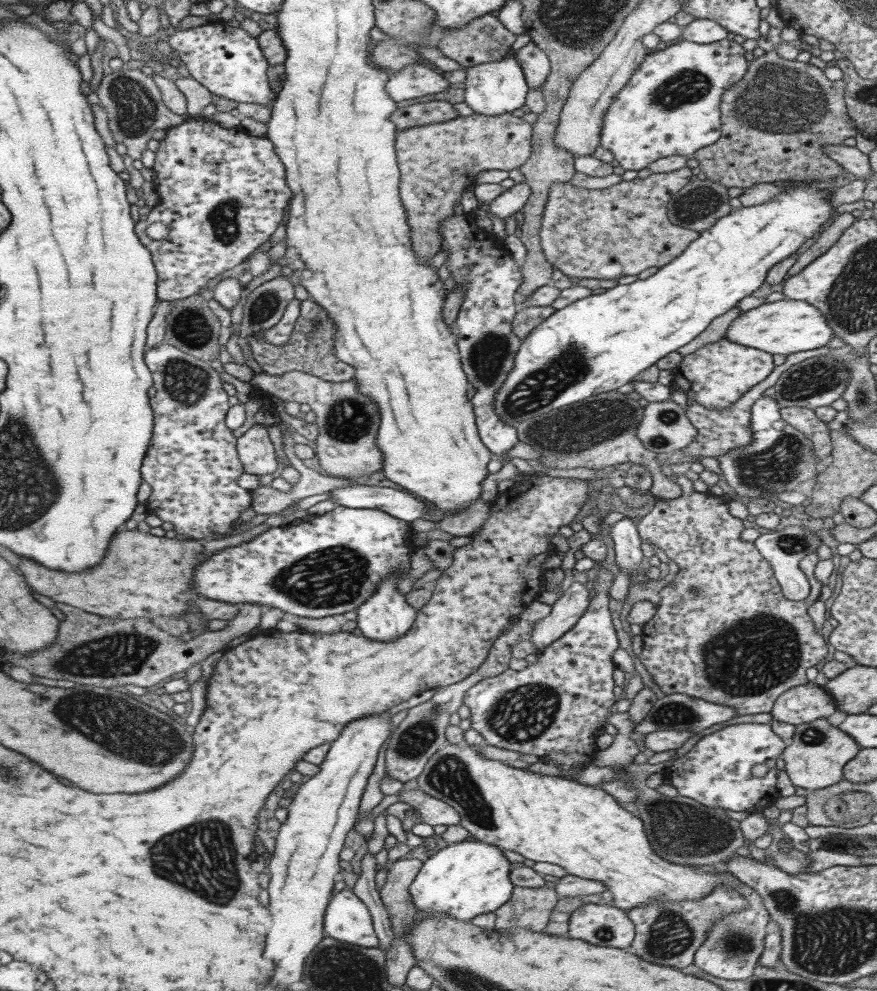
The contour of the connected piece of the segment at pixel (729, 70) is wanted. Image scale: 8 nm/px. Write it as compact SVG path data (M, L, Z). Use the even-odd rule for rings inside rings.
M724 39L718 42L712 42L710 44L696 44L692 41L678 40L677 43L672 44L665 49L659 47L654 49L651 53L646 54L644 62L636 68L631 80L621 89L616 101L610 106L610 109L604 116L604 125L601 135L601 146L612 152L614 159L619 162L619 166L625 170L642 170L646 168L648 164L656 162L660 158L667 158L668 156L688 156L692 157L697 151L702 148L715 144L721 136L721 109L720 104L723 99L723 95L736 84L743 80L743 77L748 71L748 60L744 57L745 50L741 44L732 39Z

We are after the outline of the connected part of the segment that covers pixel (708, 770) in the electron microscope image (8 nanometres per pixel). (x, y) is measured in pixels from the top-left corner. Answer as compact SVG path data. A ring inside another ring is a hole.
M739 723L723 727L701 737L694 747L678 758L664 775L677 789L678 795L688 796L710 808L723 808L736 812L760 812L780 798L776 787L779 772L776 759L786 744L771 728L771 723ZM766 764L768 771L762 777L752 775L752 767Z

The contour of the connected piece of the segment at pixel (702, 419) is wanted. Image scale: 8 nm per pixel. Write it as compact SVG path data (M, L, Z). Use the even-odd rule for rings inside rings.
M846 344L842 348L837 349L827 349L827 347L817 348L814 350L797 352L794 354L790 354L787 356L786 361L781 365L775 365L770 376L767 376L760 384L756 384L754 388L748 389L748 392L744 394L744 396L740 396L740 400L736 400L732 406L728 406L728 408L722 408L721 410L712 410L710 408L706 408L704 404L698 404L696 400L692 400L692 398L687 398L688 408L685 410L686 416L690 421L692 421L692 425L696 427L698 436L696 436L696 440L692 442L692 444L688 444L686 448L681 449L683 454L690 456L698 456L698 458L703 458L706 456L713 456L714 458L718 458L730 451L730 449L737 450L740 447L744 447L744 445L750 445L750 441L752 441L752 428L750 428L750 419L751 419L751 410L753 404L762 397L764 391L770 386L775 386L776 381L779 379L780 375L786 371L788 368L793 366L794 364L798 364L798 362L802 362L804 360L808 360L808 358L818 358L818 356L836 356L837 358L843 358L844 360L852 355L852 347L849 344Z

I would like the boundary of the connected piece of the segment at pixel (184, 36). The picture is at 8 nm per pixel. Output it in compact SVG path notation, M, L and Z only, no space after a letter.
M216 21L198 27L176 28L166 34L172 49L178 52L192 78L208 88L213 96L222 96L240 104L262 104L271 107L275 94L269 86L269 64L258 41L241 27L230 26L228 21Z

